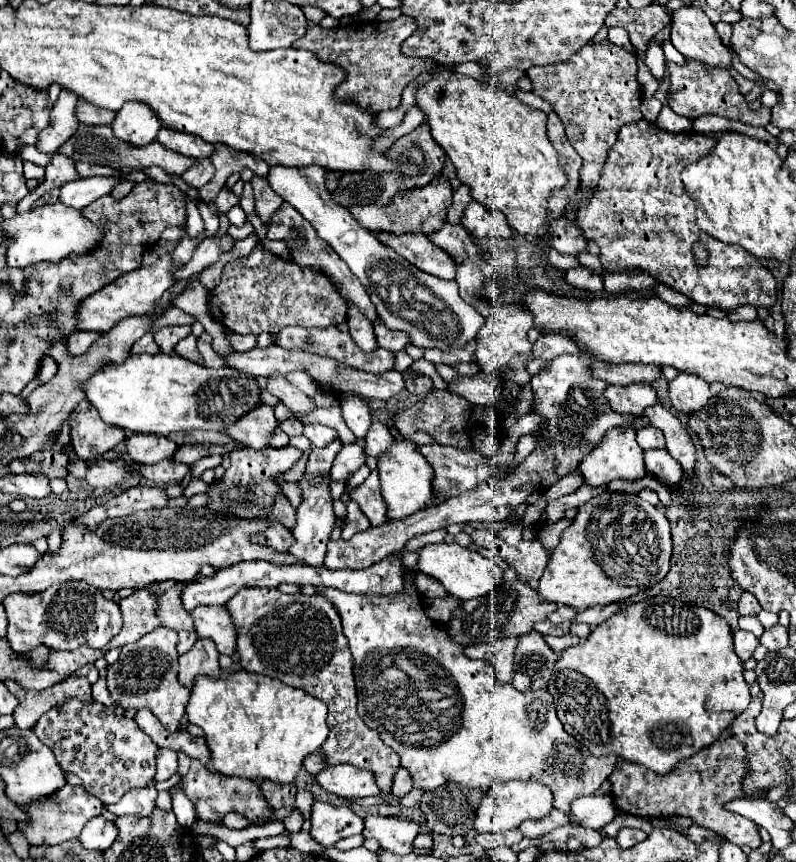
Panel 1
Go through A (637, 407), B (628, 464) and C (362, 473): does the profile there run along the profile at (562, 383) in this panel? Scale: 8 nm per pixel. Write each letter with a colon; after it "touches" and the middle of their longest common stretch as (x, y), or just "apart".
A: touches (612, 408)
B: touches (607, 433)
C: apart

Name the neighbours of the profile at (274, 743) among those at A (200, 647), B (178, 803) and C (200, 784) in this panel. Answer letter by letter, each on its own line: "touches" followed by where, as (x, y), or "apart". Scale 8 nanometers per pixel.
A: touches (206, 675)
B: apart
C: touches (232, 776)

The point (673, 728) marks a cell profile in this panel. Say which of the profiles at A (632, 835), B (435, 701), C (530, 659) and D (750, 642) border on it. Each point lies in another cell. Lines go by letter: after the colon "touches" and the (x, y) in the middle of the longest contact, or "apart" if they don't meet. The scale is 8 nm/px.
A: apart
B: touches (571, 735)
C: touches (554, 664)
D: touches (734, 650)

